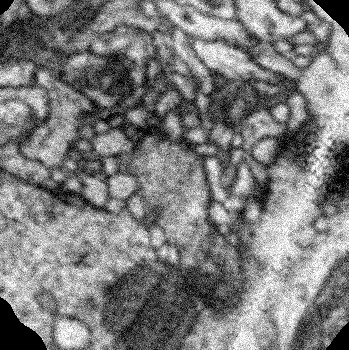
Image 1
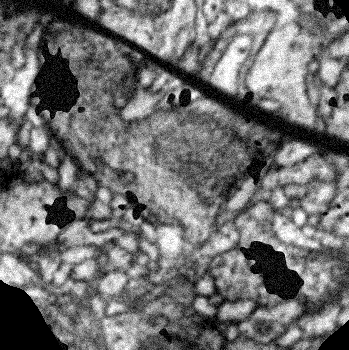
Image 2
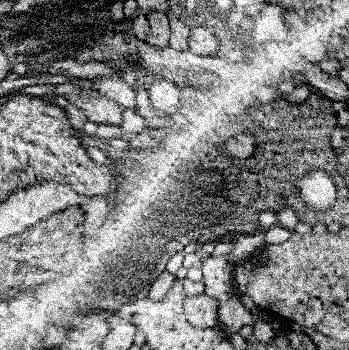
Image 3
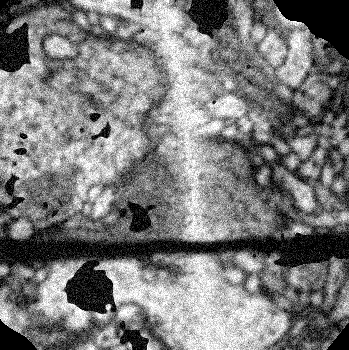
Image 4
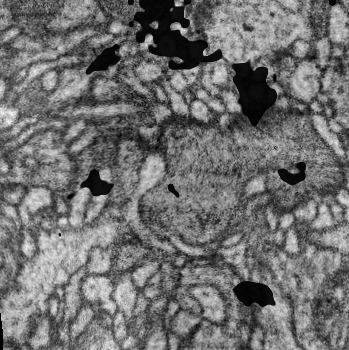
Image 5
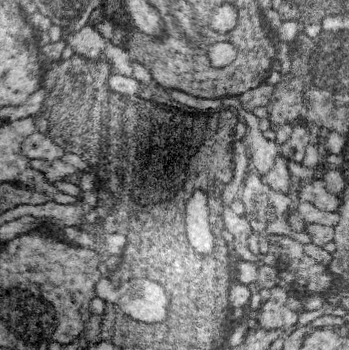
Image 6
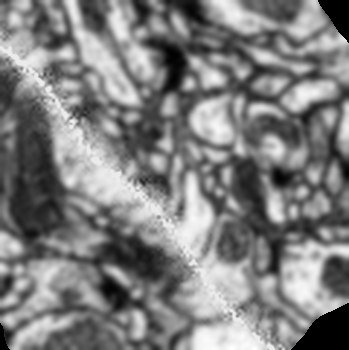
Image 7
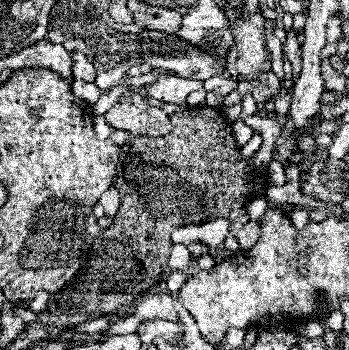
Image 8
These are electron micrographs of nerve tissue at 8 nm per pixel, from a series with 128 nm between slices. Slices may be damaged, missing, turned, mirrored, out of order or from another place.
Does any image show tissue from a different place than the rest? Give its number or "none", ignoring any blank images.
7

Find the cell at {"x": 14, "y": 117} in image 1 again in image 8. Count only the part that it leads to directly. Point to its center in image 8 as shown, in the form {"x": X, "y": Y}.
{"x": 119, "y": 5}

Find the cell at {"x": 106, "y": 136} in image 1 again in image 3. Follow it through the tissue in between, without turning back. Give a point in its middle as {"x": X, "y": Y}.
{"x": 164, "y": 96}

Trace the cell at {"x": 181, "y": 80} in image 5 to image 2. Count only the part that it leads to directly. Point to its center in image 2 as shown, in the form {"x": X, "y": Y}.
{"x": 128, "y": 240}

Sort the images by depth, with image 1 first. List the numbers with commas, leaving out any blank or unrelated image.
1, 8, 4, 3, 6, 2, 5

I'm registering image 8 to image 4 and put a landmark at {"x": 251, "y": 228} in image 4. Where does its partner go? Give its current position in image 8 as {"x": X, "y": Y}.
{"x": 262, "y": 166}

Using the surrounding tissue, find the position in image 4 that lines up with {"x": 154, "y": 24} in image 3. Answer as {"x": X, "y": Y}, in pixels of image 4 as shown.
{"x": 274, "y": 48}

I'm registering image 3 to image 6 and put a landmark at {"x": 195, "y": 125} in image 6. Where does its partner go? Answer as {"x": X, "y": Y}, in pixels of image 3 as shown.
{"x": 131, "y": 180}

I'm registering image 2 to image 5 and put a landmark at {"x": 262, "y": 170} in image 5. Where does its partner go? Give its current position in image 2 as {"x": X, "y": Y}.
{"x": 96, "y": 114}

